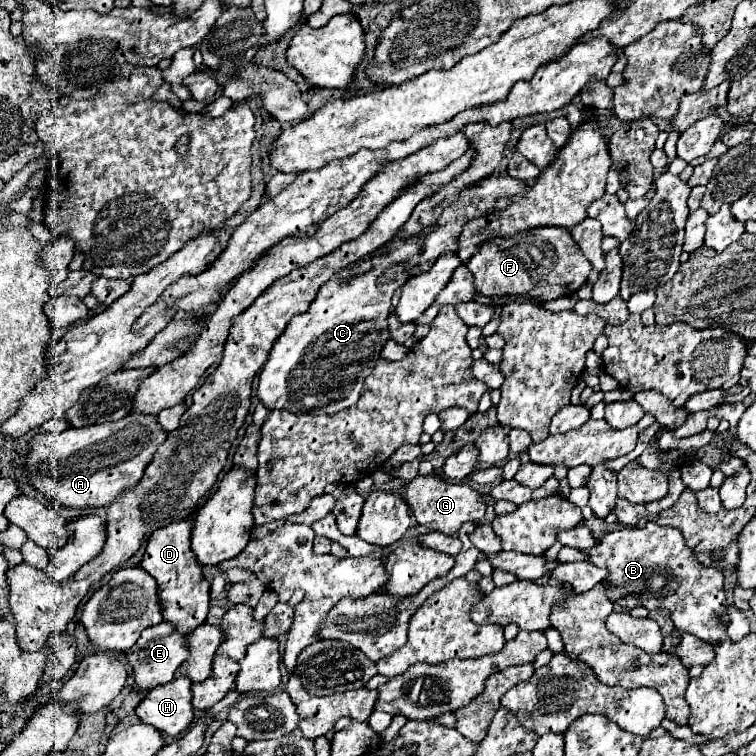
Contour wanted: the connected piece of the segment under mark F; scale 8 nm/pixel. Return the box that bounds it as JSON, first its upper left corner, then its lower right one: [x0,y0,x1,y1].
[464,227,592,303]

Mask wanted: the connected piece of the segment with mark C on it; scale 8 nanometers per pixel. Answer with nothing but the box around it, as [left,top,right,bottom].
[256,239,420,415]

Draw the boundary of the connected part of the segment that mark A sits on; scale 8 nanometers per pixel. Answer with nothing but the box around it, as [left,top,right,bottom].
[26,413,166,507]

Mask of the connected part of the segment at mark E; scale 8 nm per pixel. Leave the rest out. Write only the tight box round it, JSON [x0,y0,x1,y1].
[126,621,188,695]

